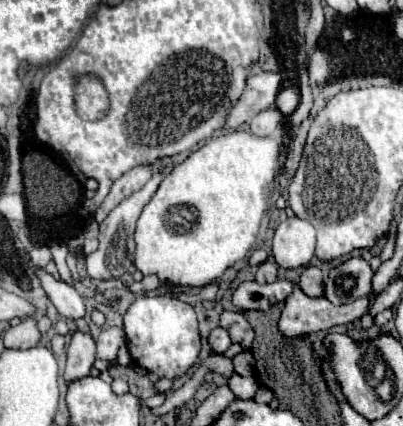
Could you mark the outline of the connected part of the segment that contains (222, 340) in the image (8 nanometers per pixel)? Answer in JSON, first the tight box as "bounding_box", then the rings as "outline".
{"bounding_box":[208,327,232,353],"outline":[[[216,327],[216,329],[210,331],[208,343],[210,343],[210,351],[212,353],[224,353],[232,345],[232,341],[228,337],[228,331],[222,329],[222,327]]]}

